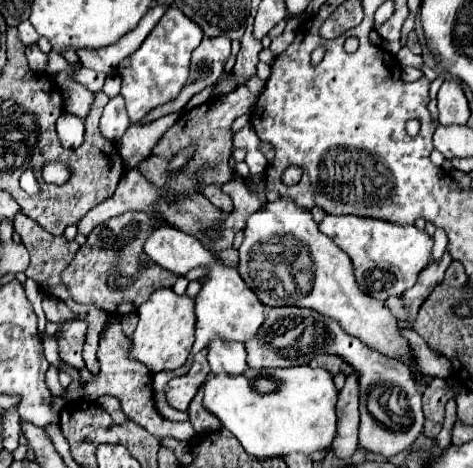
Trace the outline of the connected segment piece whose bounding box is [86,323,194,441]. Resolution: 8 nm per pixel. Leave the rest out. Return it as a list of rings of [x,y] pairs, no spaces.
[[[119,323],[113,324],[100,334],[97,350],[97,359],[100,364],[100,373],[94,377],[92,383],[86,385],[86,397],[96,399],[100,395],[114,395],[122,401],[124,413],[128,413],[128,419],[140,423],[144,429],[148,429],[156,437],[174,437],[180,441],[188,441],[194,435],[194,427],[190,421],[166,421],[154,403],[154,389],[152,389],[152,373],[150,369],[130,357],[132,343],[128,337],[124,337]]]

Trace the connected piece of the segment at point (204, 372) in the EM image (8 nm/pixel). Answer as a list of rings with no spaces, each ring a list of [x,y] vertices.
[[[202,349],[196,357],[194,357],[194,363],[190,367],[190,371],[186,375],[180,375],[180,377],[172,377],[164,389],[166,397],[168,397],[168,403],[172,407],[176,407],[178,411],[186,411],[192,397],[196,395],[198,387],[206,381],[206,377],[210,375],[210,365],[208,365],[208,349]]]

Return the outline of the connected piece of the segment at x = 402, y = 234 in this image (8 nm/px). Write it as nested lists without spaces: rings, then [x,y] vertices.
[[[326,215],[320,223],[320,231],[352,259],[360,289],[378,301],[386,301],[390,295],[402,295],[432,261],[434,239],[416,225],[398,225],[358,215]]]

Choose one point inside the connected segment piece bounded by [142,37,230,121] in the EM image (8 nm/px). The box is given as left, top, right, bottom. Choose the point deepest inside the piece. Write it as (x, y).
(208, 60)

